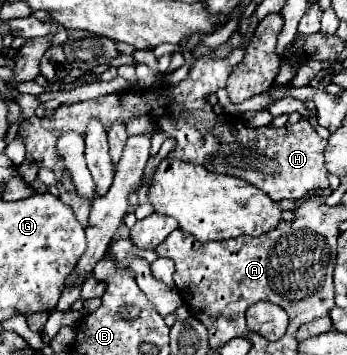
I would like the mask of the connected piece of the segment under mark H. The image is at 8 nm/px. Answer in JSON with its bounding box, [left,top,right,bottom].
[20,49,328,227]

